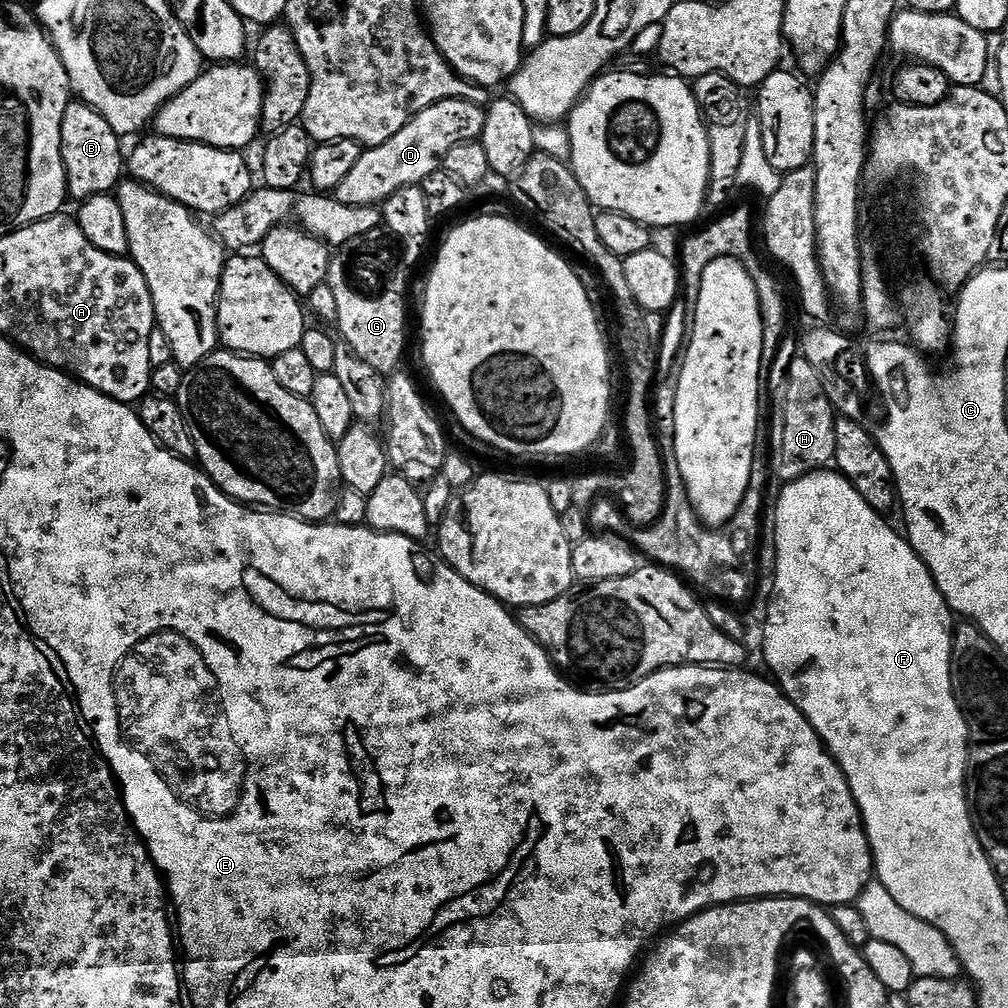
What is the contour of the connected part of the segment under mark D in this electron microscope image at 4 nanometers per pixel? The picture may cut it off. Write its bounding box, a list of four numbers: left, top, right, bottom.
[336,100,485,206]

